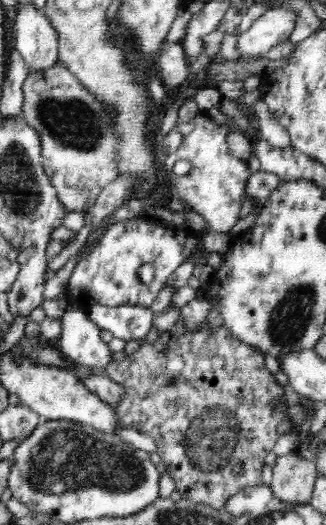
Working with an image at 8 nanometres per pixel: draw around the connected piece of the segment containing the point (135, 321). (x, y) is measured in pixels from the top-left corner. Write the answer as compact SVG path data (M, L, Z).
M94 305L88 314L101 330L109 331L116 339L124 339L126 342L144 339L152 327L154 316L149 307L139 305Z

